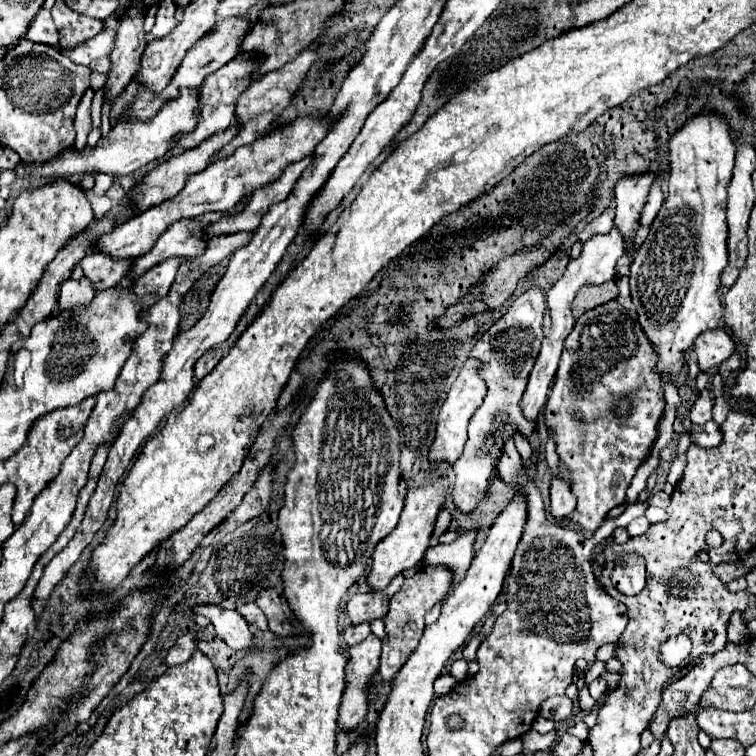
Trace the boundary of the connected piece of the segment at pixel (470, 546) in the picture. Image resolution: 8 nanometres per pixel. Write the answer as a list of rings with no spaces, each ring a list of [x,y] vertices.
[[[456,528],[456,534],[458,534],[458,538],[452,544],[432,546],[422,558],[424,564],[428,564],[428,566],[446,566],[454,574],[454,582],[452,582],[448,594],[444,596],[444,600],[450,596],[452,588],[464,578],[464,574],[466,574],[466,570],[472,562],[478,528],[468,528],[468,530]]]

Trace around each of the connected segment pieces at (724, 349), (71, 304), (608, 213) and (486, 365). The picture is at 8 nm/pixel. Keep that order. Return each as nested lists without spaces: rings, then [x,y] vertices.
[[[714,328],[700,334],[694,342],[694,352],[698,356],[700,370],[710,370],[714,366],[720,366],[732,352],[736,350],[736,344],[726,328]]]
[[[70,278],[60,288],[58,306],[60,306],[60,312],[68,314],[68,312],[74,312],[74,308],[78,308],[78,306],[88,306],[88,302],[92,302],[92,298],[94,298],[94,288],[86,278],[82,278],[82,280]]]
[[[612,204],[598,216],[598,218],[594,218],[580,234],[578,234],[578,240],[574,242],[574,246],[572,246],[572,256],[576,258],[578,254],[580,254],[580,250],[582,250],[582,244],[588,240],[588,238],[592,238],[594,234],[606,234],[606,232],[610,232],[612,230]]]
[[[538,286],[528,288],[520,298],[516,298],[508,312],[474,344],[470,356],[482,362],[480,376],[484,378],[488,386],[488,394],[482,402],[482,406],[474,412],[470,424],[468,424],[468,442],[464,448],[464,454],[454,462],[456,482],[454,482],[454,502],[460,512],[472,512],[480,498],[484,498],[490,474],[496,466],[500,448],[506,440],[506,436],[512,436],[516,430],[524,436],[530,436],[534,432],[534,422],[506,422],[506,410],[518,410],[518,402],[522,398],[522,392],[526,388],[528,372],[534,366],[534,360],[540,352],[540,344],[544,338],[542,332],[542,320],[546,310],[546,294]]]

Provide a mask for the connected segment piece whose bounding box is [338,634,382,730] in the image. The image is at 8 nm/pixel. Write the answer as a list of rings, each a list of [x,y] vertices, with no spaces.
[[[370,634],[364,642],[348,648],[350,658],[346,664],[346,690],[338,716],[338,726],[344,730],[356,728],[366,718],[366,686],[378,670],[380,648],[382,640],[376,634]]]

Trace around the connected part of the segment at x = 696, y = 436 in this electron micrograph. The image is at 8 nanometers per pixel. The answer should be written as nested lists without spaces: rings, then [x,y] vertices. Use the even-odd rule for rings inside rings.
[[[714,420],[706,422],[704,426],[692,426],[690,430],[690,442],[692,444],[698,444],[698,446],[704,446],[704,448],[714,448],[722,442],[722,436],[720,436],[720,424],[716,424]]]

